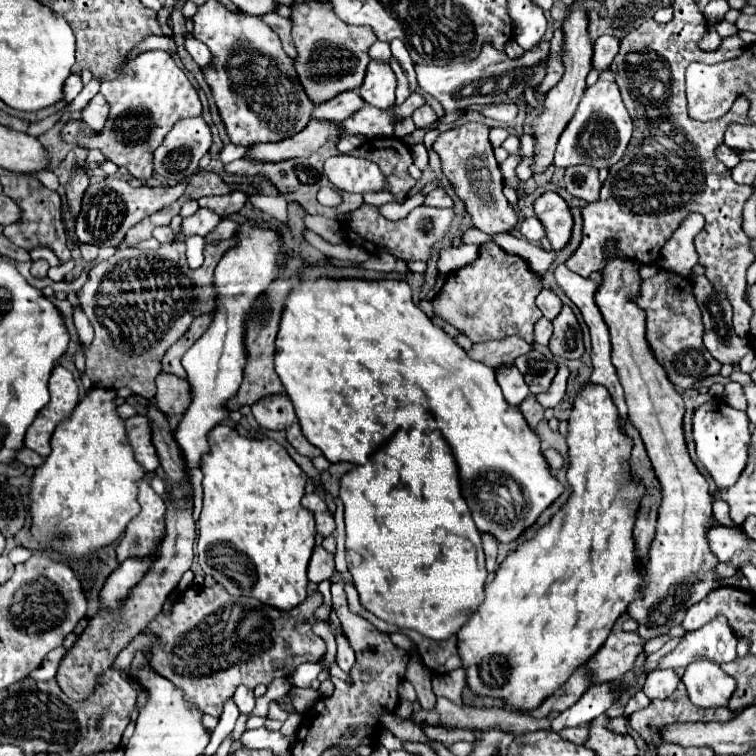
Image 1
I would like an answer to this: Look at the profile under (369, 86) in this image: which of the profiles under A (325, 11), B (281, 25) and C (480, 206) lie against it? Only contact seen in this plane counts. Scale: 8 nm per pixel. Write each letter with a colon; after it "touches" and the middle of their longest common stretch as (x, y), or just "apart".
A: touches (364, 76)
B: apart
C: apart

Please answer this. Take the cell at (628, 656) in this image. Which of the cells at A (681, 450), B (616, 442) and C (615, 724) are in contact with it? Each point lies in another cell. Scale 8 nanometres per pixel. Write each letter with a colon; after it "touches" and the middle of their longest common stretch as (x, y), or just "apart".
A: touches (640, 636)
B: touches (599, 647)
C: apart

